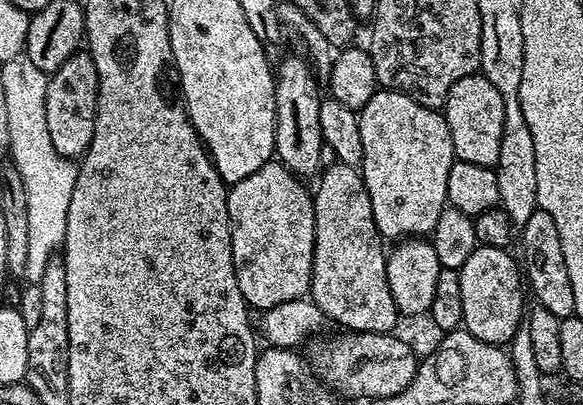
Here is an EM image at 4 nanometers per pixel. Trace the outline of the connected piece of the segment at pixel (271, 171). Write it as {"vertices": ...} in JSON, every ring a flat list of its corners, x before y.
{"vertices":[[272,159,249,177,232,184,228,190,234,273,242,296,254,310,264,311,285,301,304,298,310,290,316,233,315,205,312,192,302,183,282,163]]}

